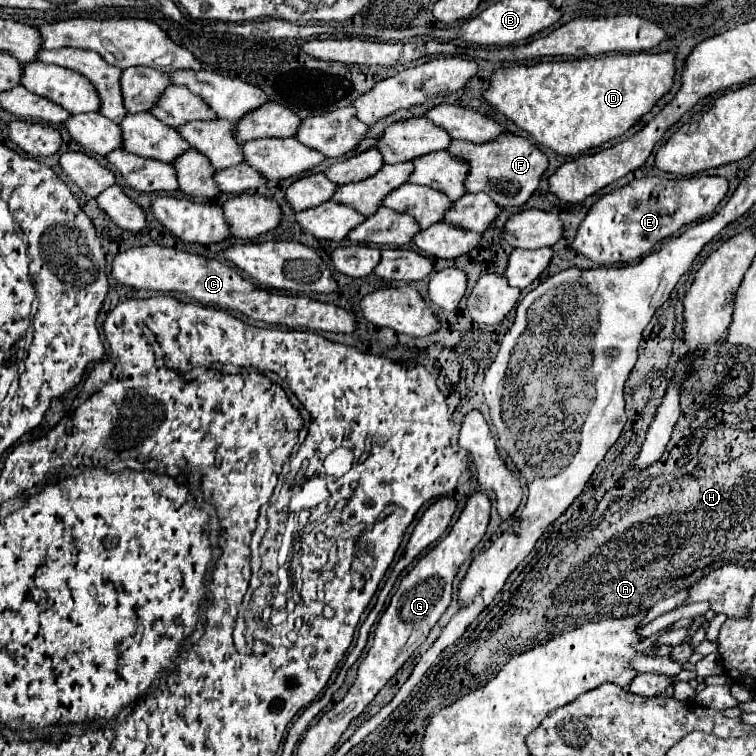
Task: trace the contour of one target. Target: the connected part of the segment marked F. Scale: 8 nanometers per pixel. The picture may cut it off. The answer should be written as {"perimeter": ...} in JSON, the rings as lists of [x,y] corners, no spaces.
{"perimeter":[[[502,133],[494,143],[462,143],[460,139],[454,139],[446,151],[454,157],[460,157],[468,165],[466,191],[482,191],[490,195],[494,203],[500,203],[500,207],[524,205],[538,189],[540,177],[548,167],[548,157],[534,143],[516,133]]]}

